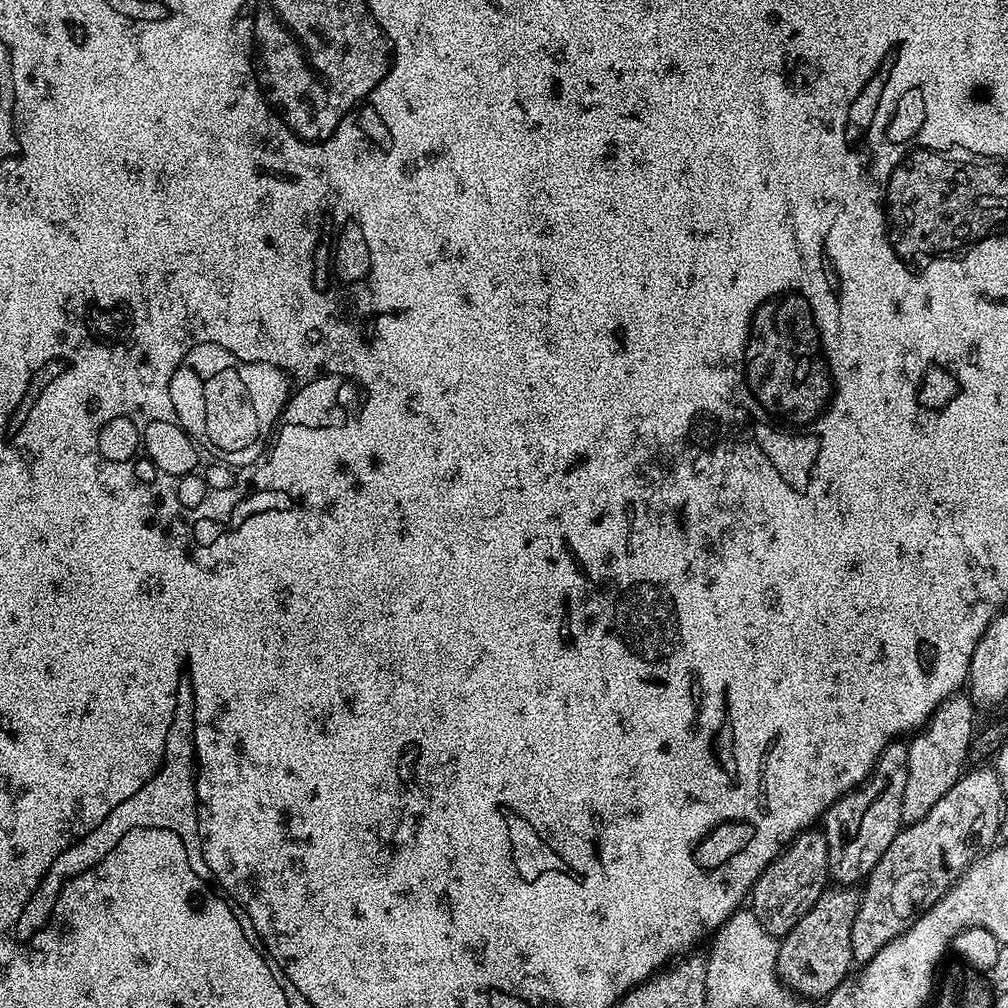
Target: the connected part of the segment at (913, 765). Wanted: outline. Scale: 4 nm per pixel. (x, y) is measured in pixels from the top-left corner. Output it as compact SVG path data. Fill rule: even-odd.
M971 695L951 696L936 708L936 713L928 723L907 741L906 791L902 794L902 818L905 825L926 818L926 814L938 806L942 794L946 794L946 790L950 790L950 786L954 786L954 782L958 782L964 775L968 764L968 747L977 727L976 715L978 709Z

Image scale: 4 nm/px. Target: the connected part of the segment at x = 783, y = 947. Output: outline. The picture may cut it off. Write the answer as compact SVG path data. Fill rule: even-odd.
M829 886L818 902L779 941L776 974L780 983L793 992L813 1001L826 998L842 981L847 980L853 967L850 930L858 914L860 892L852 886ZM820 996L820 997L819 997Z

